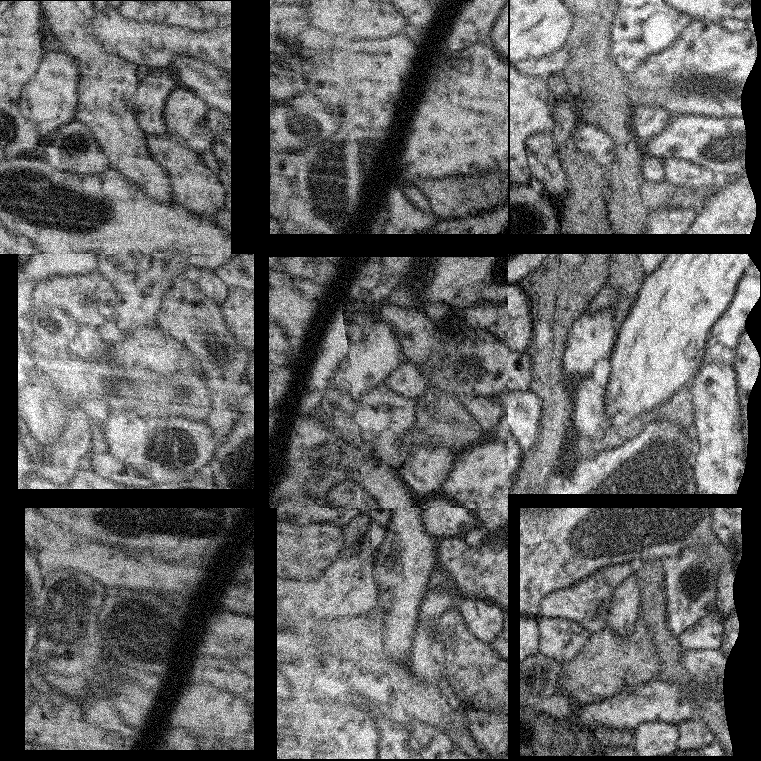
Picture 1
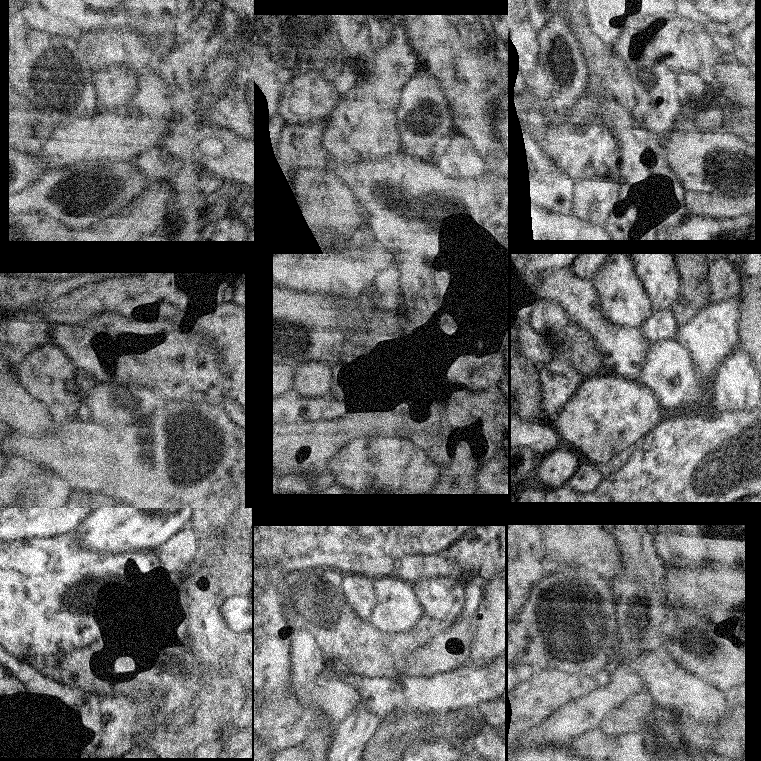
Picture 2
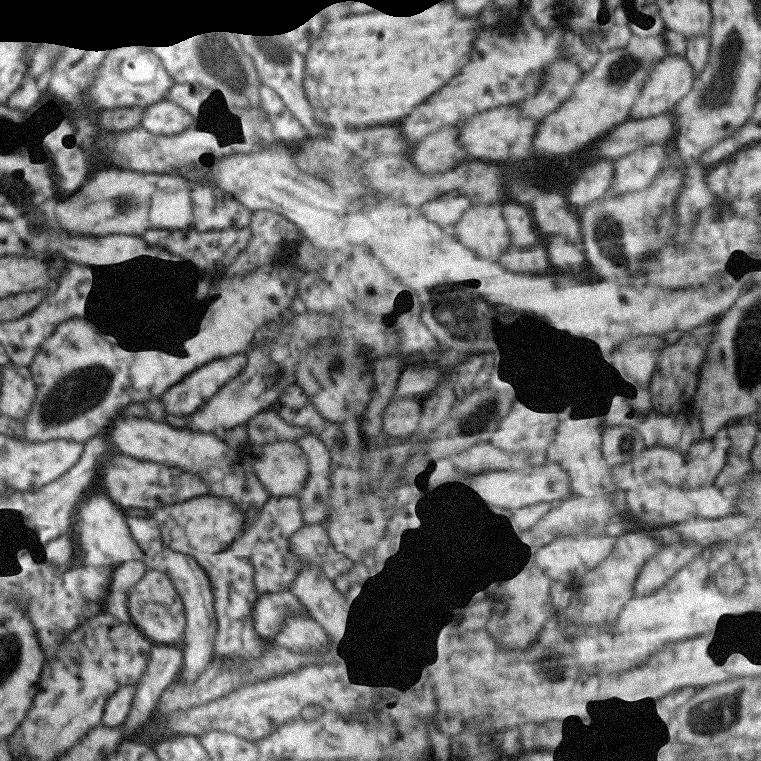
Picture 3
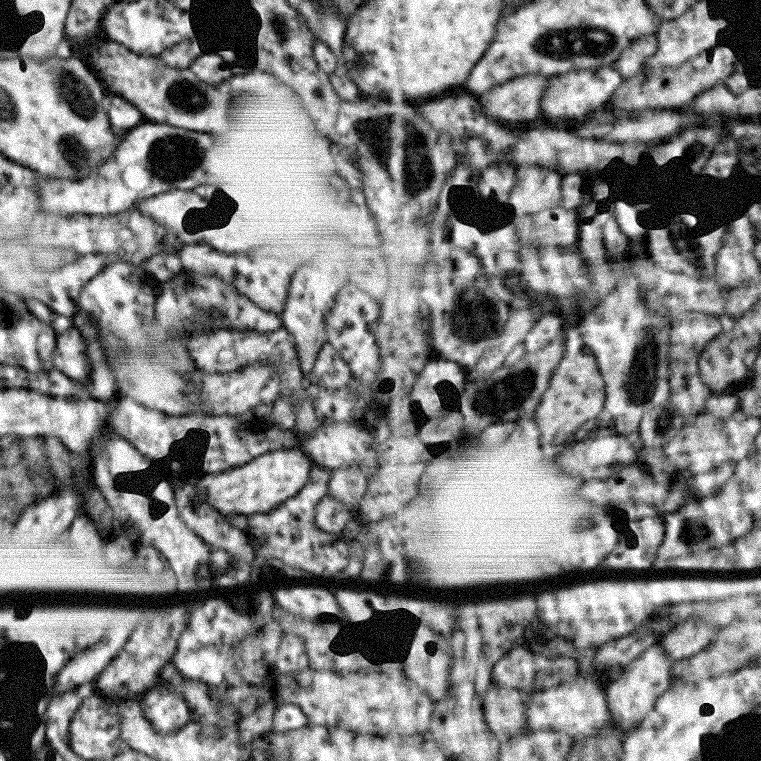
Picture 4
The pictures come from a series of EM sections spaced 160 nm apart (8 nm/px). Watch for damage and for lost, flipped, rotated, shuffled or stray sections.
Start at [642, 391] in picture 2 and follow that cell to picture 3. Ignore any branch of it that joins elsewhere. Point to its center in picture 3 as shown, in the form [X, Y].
[203, 527]

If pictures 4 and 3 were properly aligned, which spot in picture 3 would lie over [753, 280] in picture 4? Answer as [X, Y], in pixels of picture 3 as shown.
[702, 303]

